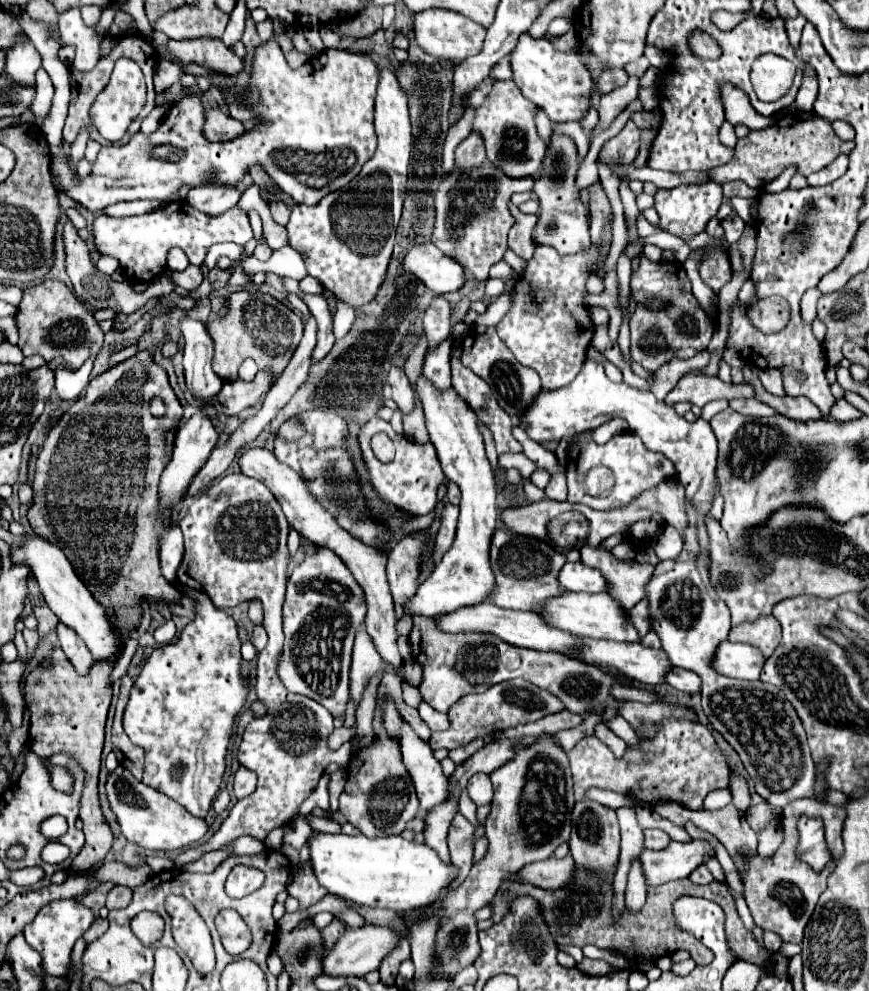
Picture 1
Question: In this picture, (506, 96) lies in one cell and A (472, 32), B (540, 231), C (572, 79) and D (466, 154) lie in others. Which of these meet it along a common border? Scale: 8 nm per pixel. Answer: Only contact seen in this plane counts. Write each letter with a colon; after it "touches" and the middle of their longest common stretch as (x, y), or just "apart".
A: apart
B: touches (542, 161)
C: touches (523, 94)
D: touches (483, 143)

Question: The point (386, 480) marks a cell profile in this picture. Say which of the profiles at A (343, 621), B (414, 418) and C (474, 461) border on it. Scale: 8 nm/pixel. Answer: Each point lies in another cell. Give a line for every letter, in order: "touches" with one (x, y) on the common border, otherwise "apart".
A: apart
B: touches (413, 440)
C: touches (437, 457)

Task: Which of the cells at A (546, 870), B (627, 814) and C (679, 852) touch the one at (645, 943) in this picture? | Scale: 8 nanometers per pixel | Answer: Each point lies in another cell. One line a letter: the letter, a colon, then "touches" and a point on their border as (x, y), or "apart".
A: touches (545, 888)
B: touches (612, 905)
C: touches (667, 882)

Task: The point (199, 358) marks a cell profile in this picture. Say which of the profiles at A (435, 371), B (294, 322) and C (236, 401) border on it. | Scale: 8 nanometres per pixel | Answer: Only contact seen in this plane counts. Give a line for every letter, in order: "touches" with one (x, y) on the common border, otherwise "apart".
A: apart
B: touches (213, 354)
C: touches (220, 389)

